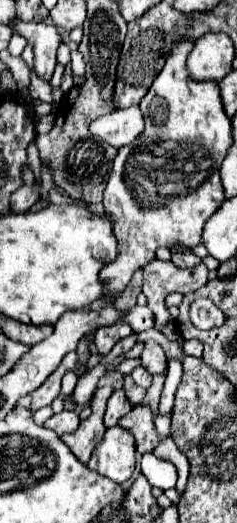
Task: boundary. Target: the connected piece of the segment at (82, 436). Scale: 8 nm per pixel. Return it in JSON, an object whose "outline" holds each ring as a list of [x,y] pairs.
{"outline":[[[100,385],[90,401],[92,407],[92,415],[80,423],[80,427],[74,433],[62,435],[62,441],[70,447],[70,451],[82,461],[88,463],[92,449],[102,441],[104,433],[106,433],[106,425],[104,425],[104,409],[106,409],[106,401],[112,395],[112,387],[110,385]]]}

